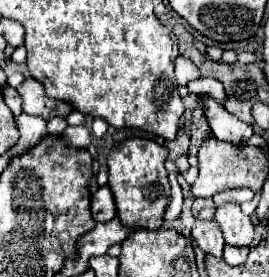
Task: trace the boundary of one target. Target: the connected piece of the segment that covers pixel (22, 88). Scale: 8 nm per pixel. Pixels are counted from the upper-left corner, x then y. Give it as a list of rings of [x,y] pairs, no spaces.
[[[26,78],[16,90],[22,98],[22,112],[26,114],[34,114],[34,116],[42,116],[44,120],[50,120],[52,116],[64,116],[72,112],[72,108],[68,108],[68,104],[60,100],[48,100],[40,84],[36,84],[30,78]]]

